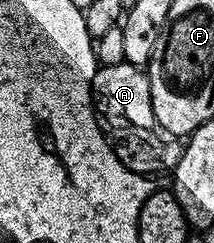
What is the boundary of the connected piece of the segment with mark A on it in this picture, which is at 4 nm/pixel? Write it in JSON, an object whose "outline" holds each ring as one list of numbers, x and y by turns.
{"outline":[[126,62,98,66,93,78,93,102,113,150,127,169,140,175,157,177,160,171,169,173,177,166,182,140,159,125,159,117,155,117,155,109,151,105,149,77,142,68]]}

